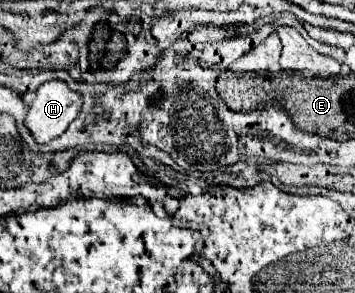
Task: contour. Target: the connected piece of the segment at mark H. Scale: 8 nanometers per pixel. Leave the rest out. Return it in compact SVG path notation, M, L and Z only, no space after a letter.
M52 79L38 87L24 123L38 143L48 143L68 129L80 113L80 105L80 93L72 91L66 81Z

